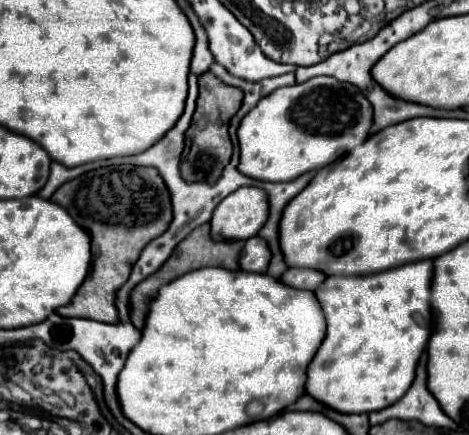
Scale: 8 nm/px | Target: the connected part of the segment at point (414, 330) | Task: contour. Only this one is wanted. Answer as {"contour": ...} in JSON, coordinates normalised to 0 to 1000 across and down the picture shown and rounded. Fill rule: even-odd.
{"contour":[[[923,595],[868,605],[791,632],[710,632],[697,637],[672,678],[693,715],[697,770],[659,839],[655,903],[727,949],[791,949],[829,936],[881,880],[889,834],[910,802],[923,761],[919,720]]]}

